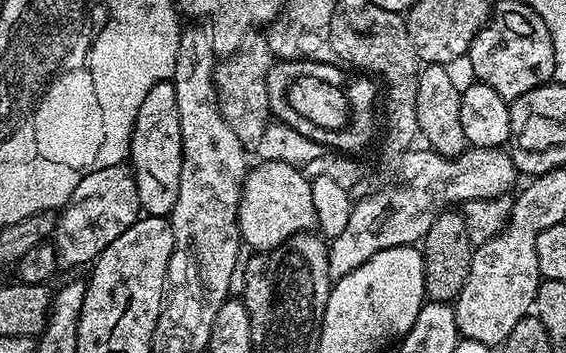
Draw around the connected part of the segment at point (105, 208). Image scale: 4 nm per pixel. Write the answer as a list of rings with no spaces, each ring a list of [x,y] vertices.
[[[119,163],[92,171],[74,189],[56,220],[54,246],[61,268],[91,264],[110,245],[134,225],[141,214],[138,185],[131,166]]]

